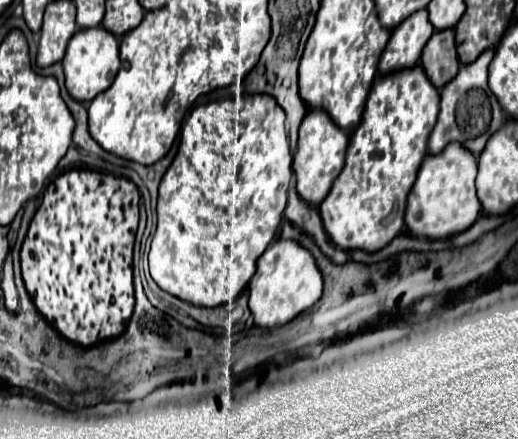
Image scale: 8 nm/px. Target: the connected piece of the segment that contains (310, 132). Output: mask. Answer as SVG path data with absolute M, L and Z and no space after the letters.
M311 109L305 115L305 121L299 129L299 145L293 157L293 171L297 177L297 193L299 197L317 207L329 193L335 177L341 173L345 165L345 151L347 151L349 137L343 129L339 129L333 119L323 109Z

